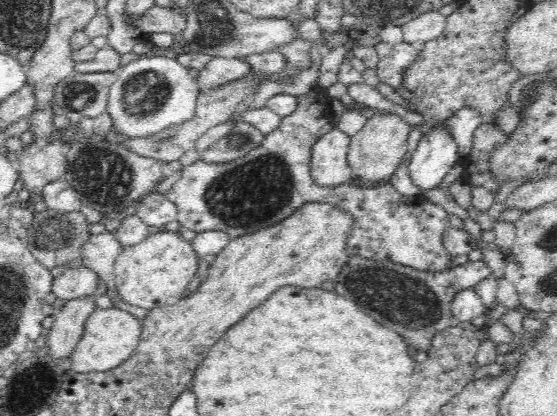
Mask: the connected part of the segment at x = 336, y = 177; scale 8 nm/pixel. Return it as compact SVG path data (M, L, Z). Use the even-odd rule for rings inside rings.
M333 128L323 134L312 146L311 175L318 186L340 186L353 181L348 164L350 136Z

